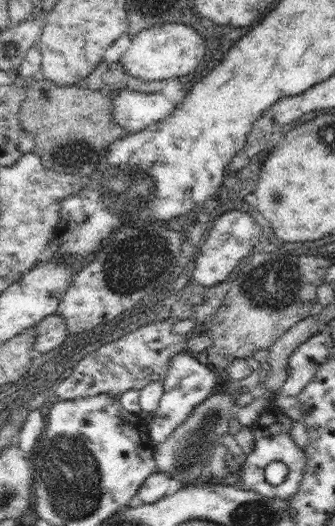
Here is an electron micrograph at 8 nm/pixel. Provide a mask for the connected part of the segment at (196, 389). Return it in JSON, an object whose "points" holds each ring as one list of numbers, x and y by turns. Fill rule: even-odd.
{"points":[[180,352,170,360,170,367,162,381,164,393,162,394,157,410,152,413,153,418,147,421,149,438,156,444,166,441,166,438,191,416,197,405,200,405,213,392,216,385,217,374,206,365,199,363,191,352]]}

